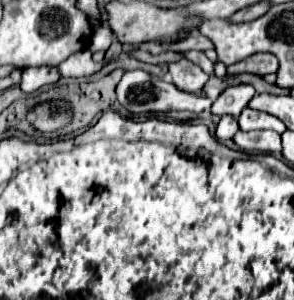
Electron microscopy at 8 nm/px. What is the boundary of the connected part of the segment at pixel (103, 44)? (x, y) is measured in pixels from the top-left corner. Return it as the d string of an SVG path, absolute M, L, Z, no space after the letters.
M102 23L100 27L93 32L90 37L88 49L92 53L97 51L107 51L113 41L113 36L110 28Z

